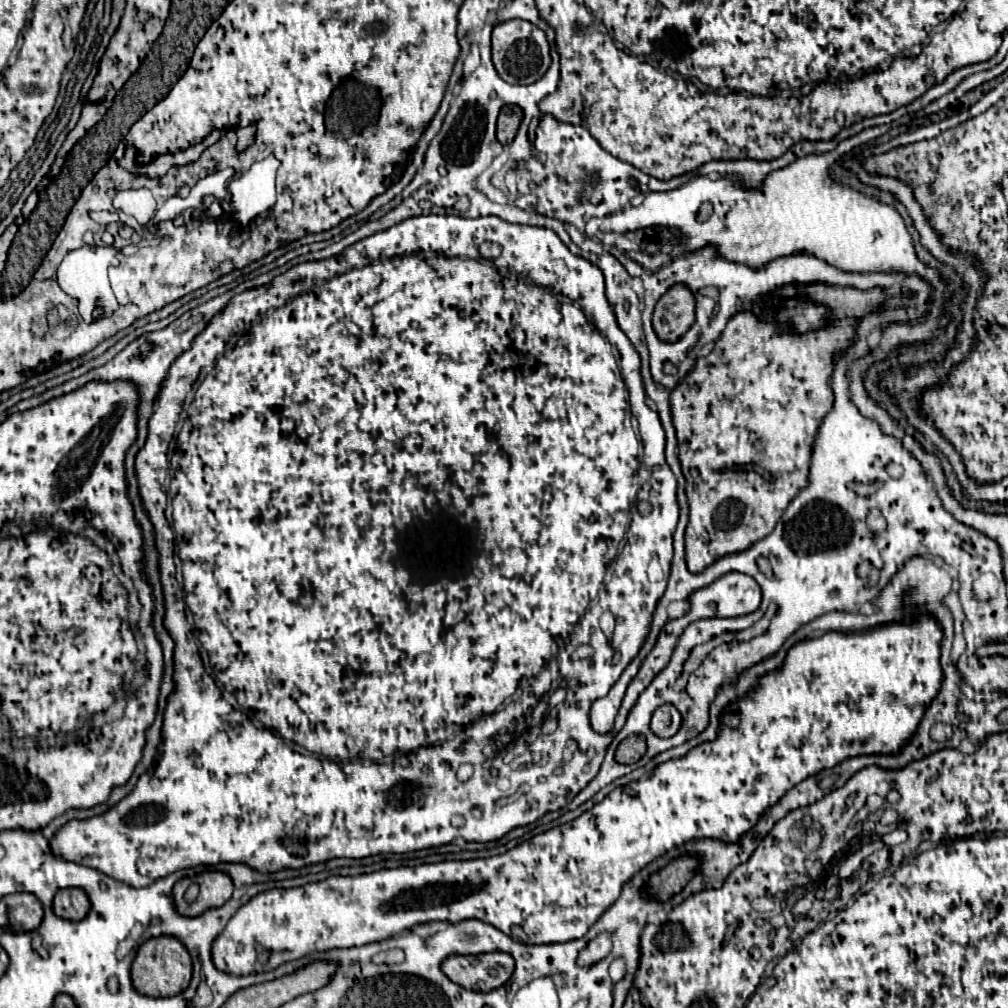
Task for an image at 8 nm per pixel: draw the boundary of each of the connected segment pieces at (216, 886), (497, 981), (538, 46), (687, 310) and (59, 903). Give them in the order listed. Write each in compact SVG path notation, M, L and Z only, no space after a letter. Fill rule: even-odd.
M204 870L200 874L196 874L194 878L182 878L176 882L174 904L176 904L176 910L184 916L198 916L210 908L224 906L232 898L232 892L234 892L234 884L226 872ZM190 884L200 886L200 894L194 902L188 902L184 898Z
M490 952L476 956L448 956L442 962L442 972L466 990L490 992L508 982L514 972L514 960L506 952Z
M508 20L502 24L494 26L492 32L492 62L500 74L502 80L506 80L508 84L532 84L536 82L540 76L544 76L544 72L550 66L550 46L548 40L544 36L544 32L540 28L536 28L534 24L526 22L526 20Z
M670 288L654 308L654 332L662 342L676 342L694 324L694 296L688 288Z
M64 888L56 892L52 910L56 916L66 920L82 920L90 910L90 900L80 888Z

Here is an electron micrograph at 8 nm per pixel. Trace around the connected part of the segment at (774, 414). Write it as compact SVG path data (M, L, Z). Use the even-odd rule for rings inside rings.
M822 284L806 288L786 286L780 290L780 296L796 296L800 292L832 308L832 326L796 336L786 324L766 324L750 312L740 312L726 324L722 336L714 344L714 350L708 356L698 358L694 370L670 392L680 464L688 482L686 496L690 496L686 562L692 574L706 570L710 564L728 554L744 552L754 542L768 536L790 500L808 484L814 434L834 400L828 386L834 356L850 346L858 318L876 310L884 300L880 290L860 292L854 288L830 288Z

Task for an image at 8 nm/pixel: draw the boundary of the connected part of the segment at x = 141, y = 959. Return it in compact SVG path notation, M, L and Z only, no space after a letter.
M160 936L150 938L146 944L142 944L136 952L136 958L132 962L132 984L142 996L152 998L168 998L176 996L182 990L188 988L192 978L192 960L188 950L172 936Z

